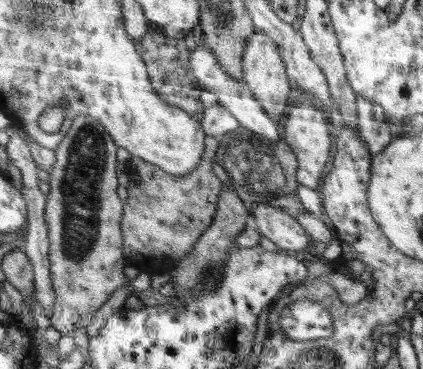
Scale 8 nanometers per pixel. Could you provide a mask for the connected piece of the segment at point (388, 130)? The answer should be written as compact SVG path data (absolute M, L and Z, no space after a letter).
M356 94L356 110L358 111L359 134L367 141L373 155L382 152L396 136L395 130L387 123L378 124L374 119L372 102L364 96Z

